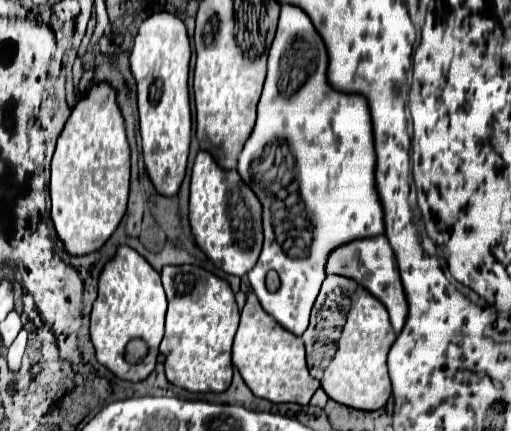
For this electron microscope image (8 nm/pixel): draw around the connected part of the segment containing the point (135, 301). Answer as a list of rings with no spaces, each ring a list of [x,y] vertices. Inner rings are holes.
[[[122,245],[116,249],[116,255],[104,265],[98,279],[98,297],[90,315],[90,337],[96,349],[98,361],[108,367],[116,377],[126,381],[146,379],[156,365],[158,345],[164,335],[164,315],[168,301],[160,283],[160,273],[132,247]],[[140,337],[148,343],[148,357],[144,359],[144,371],[136,365],[124,361],[124,347],[130,339]]]

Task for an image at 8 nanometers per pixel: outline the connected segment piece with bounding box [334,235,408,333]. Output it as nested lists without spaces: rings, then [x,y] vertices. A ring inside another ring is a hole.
[[[378,235],[378,237],[370,237],[370,239],[352,241],[352,243],[344,245],[344,247],[338,247],[334,251],[334,255],[338,257],[336,273],[352,277],[362,287],[366,287],[376,299],[380,299],[384,303],[384,307],[388,309],[388,313],[390,313],[390,323],[392,323],[394,331],[400,333],[402,327],[404,327],[404,321],[408,317],[408,301],[406,301],[404,287],[402,287],[402,281],[400,281],[396,255],[392,251],[388,239],[384,235]]]

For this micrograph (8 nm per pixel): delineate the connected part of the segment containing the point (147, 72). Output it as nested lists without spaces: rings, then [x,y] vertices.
[[[166,11],[150,15],[140,25],[130,53],[130,69],[138,85],[138,117],[145,169],[154,187],[158,187],[158,193],[164,197],[176,195],[186,175],[192,134],[188,93],[191,57],[192,49],[184,21]]]

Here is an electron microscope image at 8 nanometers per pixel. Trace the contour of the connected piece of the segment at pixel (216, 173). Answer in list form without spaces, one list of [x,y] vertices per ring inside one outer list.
[[[200,151],[192,169],[190,225],[198,247],[208,259],[230,275],[246,275],[262,249],[262,205],[238,171],[224,171],[208,151]]]

